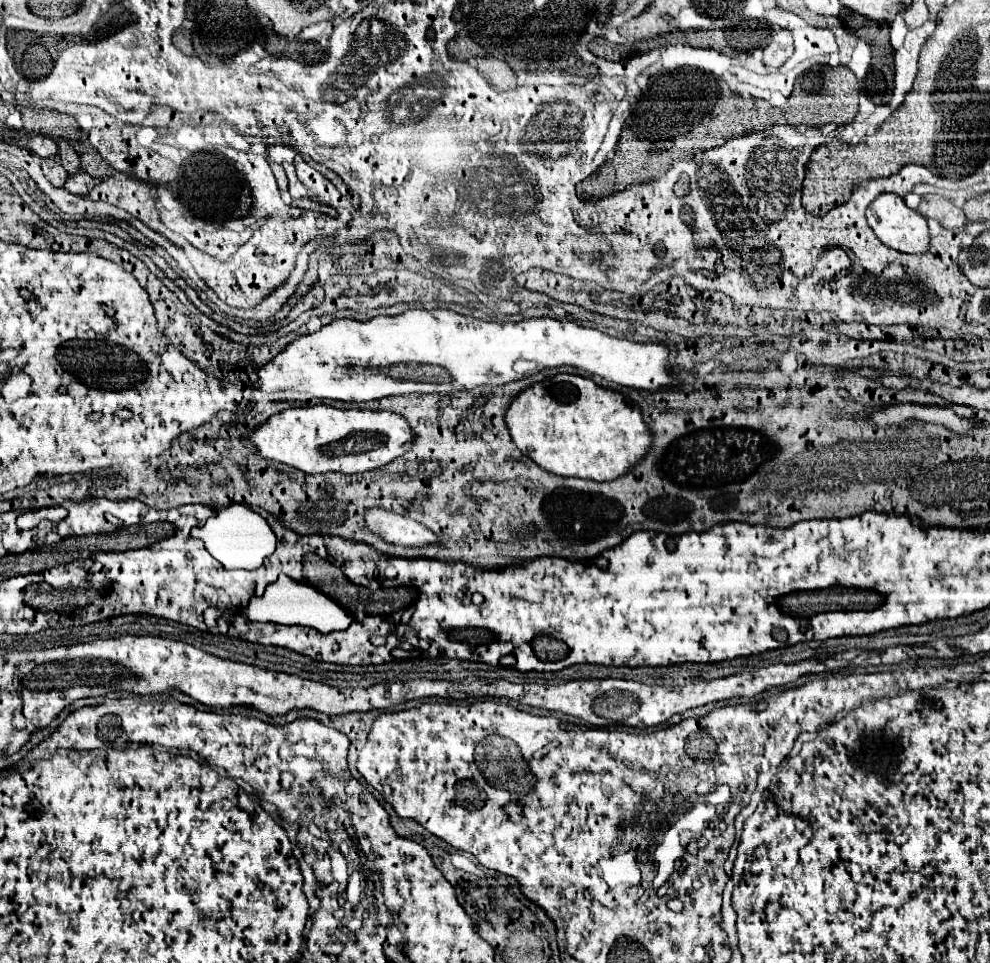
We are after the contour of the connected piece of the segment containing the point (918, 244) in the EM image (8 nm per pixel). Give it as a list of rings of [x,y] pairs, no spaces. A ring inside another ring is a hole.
[[[881,193],[869,207],[867,207],[867,223],[873,229],[873,233],[879,237],[881,243],[887,247],[901,251],[901,253],[925,253],[929,249],[929,229],[927,219],[909,209],[905,201],[893,193]]]

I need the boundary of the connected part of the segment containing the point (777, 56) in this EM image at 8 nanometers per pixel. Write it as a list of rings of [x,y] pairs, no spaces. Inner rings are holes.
[[[777,29],[765,47],[763,63],[767,67],[779,67],[793,55],[793,33],[789,29]]]

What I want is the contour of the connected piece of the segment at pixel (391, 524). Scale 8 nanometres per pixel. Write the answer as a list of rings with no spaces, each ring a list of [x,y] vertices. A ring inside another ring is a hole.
[[[377,507],[369,509],[365,521],[373,533],[381,535],[389,543],[417,547],[435,541],[435,535],[429,529],[425,529],[421,523],[401,517],[397,513],[389,513],[385,509],[377,509]]]

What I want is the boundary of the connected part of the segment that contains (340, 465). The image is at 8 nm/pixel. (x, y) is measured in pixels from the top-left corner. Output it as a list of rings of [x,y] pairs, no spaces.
[[[329,405],[285,409],[257,425],[243,441],[251,441],[255,453],[291,465],[303,473],[363,473],[383,467],[385,463],[409,451],[413,433],[407,421],[389,411],[341,411]]]

